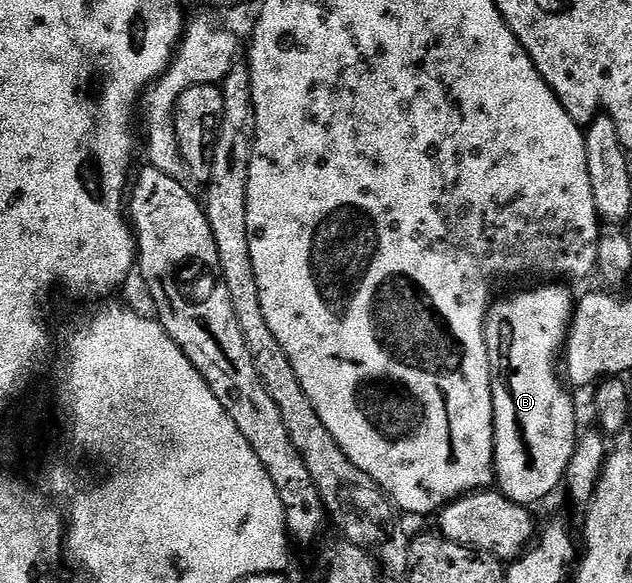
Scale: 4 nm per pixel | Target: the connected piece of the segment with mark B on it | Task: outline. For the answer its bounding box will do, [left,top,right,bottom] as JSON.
[484,283,578,507]

